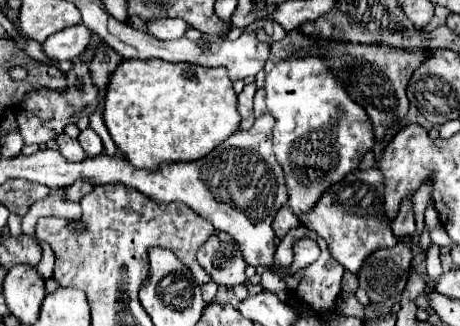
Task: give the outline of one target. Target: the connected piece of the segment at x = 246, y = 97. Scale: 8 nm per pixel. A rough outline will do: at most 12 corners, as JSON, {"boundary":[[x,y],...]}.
{"boundary":[[246,85],[238,95],[240,129],[248,131],[254,125],[252,97],[256,85]]}

